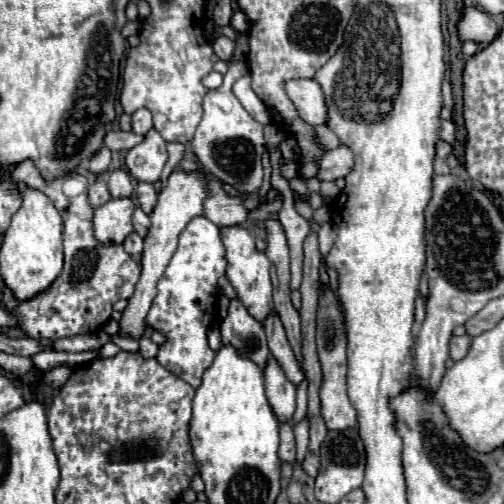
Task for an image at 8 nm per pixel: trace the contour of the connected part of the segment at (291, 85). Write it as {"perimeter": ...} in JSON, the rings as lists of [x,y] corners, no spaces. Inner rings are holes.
{"perimeter":[[[288,80],[284,84],[288,98],[298,110],[298,116],[312,126],[326,124],[326,102],[322,88],[314,80]]]}

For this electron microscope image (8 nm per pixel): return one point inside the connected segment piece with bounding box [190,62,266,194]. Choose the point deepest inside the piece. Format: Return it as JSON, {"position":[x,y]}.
{"position":[229,143]}

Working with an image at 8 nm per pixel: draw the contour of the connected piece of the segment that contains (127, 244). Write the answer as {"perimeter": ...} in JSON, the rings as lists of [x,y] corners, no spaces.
{"perimeter":[[[132,232],[126,240],[124,240],[124,250],[128,252],[128,254],[140,254],[142,252],[142,238],[136,234],[136,232]]]}

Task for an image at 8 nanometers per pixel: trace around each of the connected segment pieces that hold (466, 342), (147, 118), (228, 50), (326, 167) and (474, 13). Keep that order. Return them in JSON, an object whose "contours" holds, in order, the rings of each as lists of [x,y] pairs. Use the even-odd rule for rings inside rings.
{"contours":[[[[468,334],[452,336],[452,340],[450,340],[450,358],[454,362],[462,360],[468,354],[468,348],[470,348],[470,336]]],[[[140,108],[132,114],[132,132],[144,136],[148,130],[152,130],[152,114],[146,108]]],[[[218,36],[212,46],[214,46],[214,52],[216,52],[216,56],[220,60],[228,60],[232,56],[232,52],[234,52],[234,42],[230,38],[226,38],[226,36]]],[[[338,146],[330,152],[324,152],[318,160],[318,174],[316,178],[322,180],[336,180],[346,176],[352,170],[354,156],[346,146]]],[[[466,6],[462,20],[458,24],[460,40],[480,40],[480,44],[490,44],[496,38],[498,24],[480,8]]]]}

